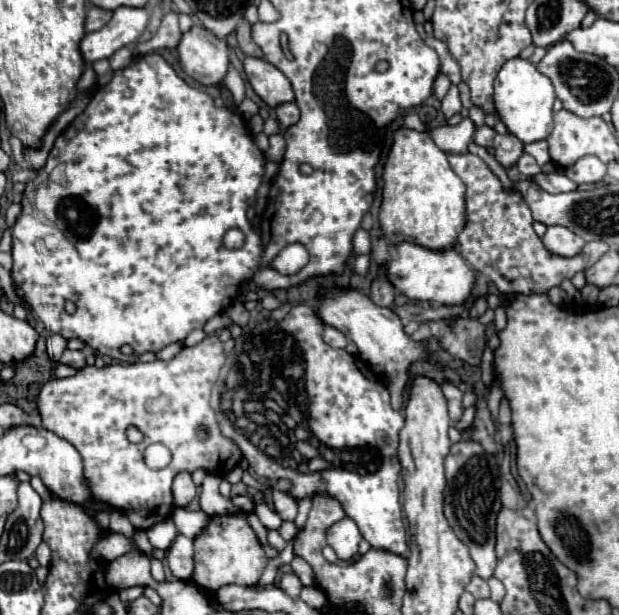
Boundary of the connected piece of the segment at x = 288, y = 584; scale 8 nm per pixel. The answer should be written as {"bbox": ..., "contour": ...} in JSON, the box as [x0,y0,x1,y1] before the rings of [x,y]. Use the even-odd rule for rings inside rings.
{"bbox":[279,572,301,596],"contour":[[[285,572],[283,576],[281,576],[281,582],[279,582],[279,588],[281,590],[285,590],[289,596],[299,596],[299,592],[301,592],[301,580],[297,578],[297,574],[295,572]]]}

